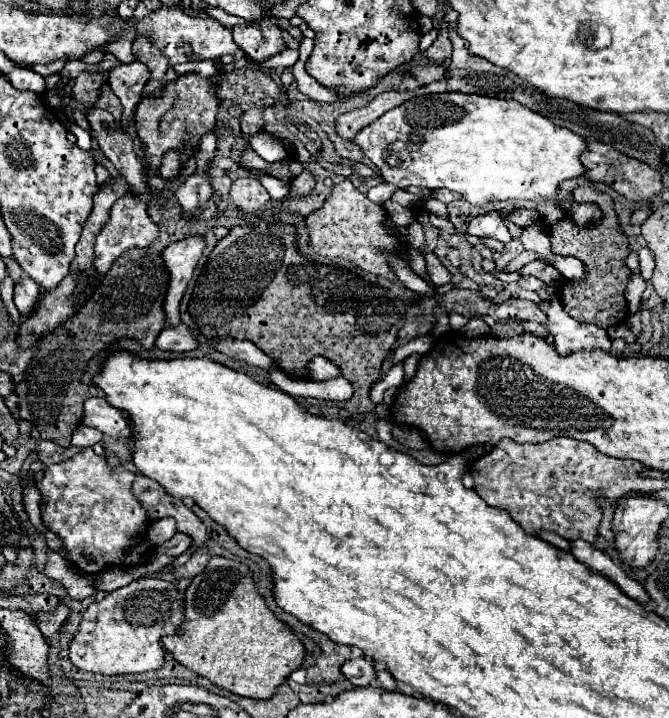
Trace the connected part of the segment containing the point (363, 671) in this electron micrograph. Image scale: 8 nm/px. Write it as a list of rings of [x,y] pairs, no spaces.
[[[356,658],[348,660],[342,666],[342,674],[354,684],[354,686],[370,686],[376,680],[374,662],[368,658]]]

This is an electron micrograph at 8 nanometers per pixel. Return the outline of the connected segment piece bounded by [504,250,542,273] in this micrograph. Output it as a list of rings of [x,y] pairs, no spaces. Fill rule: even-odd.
[[[524,250],[524,252],[519,254],[508,266],[506,266],[504,272],[517,272],[524,265],[535,260],[542,260],[542,258],[538,258],[538,256],[536,256],[536,254],[534,254],[532,251]]]

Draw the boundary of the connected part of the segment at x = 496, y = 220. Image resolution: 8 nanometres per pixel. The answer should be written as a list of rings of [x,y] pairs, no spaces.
[[[488,212],[482,216],[476,216],[470,220],[466,234],[478,236],[478,238],[494,238],[502,244],[508,244],[512,240],[508,228],[502,222],[502,216],[498,212]]]

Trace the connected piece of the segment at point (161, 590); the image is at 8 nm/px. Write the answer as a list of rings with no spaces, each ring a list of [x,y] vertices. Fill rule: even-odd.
[[[138,578],[86,608],[80,630],[70,642],[70,660],[80,670],[104,676],[156,670],[164,664],[160,638],[176,634],[182,618],[182,600],[174,584],[160,578]]]

